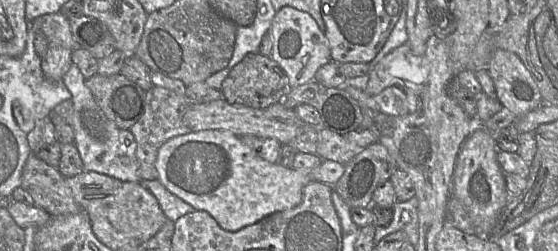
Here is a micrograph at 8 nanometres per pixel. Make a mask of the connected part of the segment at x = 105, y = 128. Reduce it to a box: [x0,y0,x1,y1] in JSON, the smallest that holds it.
[62,63,141,182]

